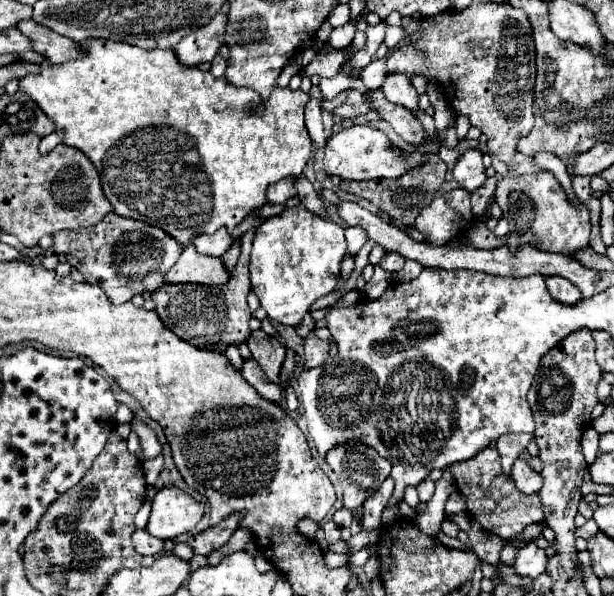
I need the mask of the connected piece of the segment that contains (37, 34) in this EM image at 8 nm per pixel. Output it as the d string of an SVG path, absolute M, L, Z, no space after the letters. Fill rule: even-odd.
M33 19L21 21L17 25L17 29L27 35L33 43L33 49L41 55L45 55L51 63L59 65L59 63L67 63L69 59L77 59L77 55L81 55L81 45L69 37L63 37L39 23L35 23Z

